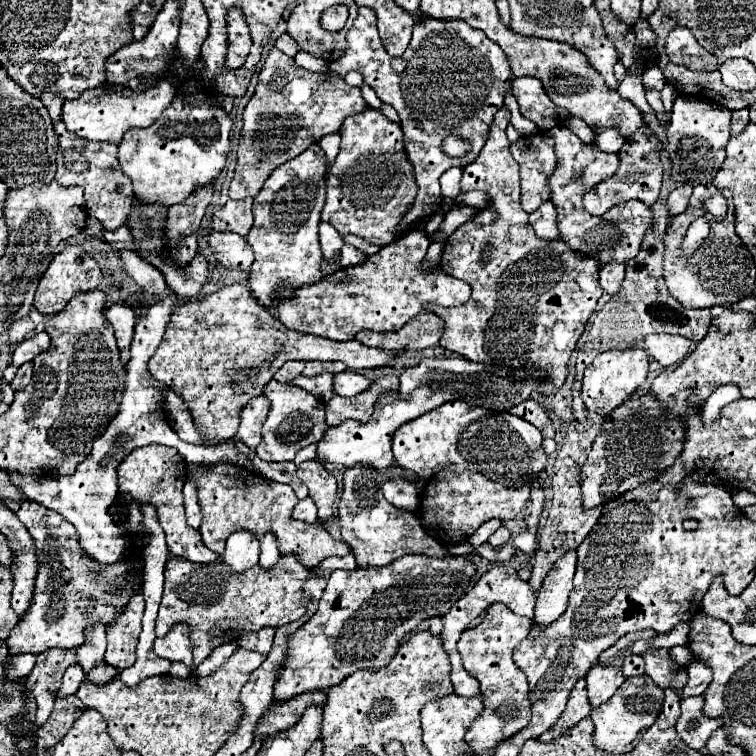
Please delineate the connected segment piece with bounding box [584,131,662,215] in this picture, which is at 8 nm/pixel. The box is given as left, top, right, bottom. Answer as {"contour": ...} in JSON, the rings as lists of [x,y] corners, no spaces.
{"contour":[[[642,131],[628,137],[626,143],[622,145],[620,153],[618,153],[620,155],[620,167],[618,167],[616,175],[612,175],[612,179],[604,179],[602,183],[592,187],[584,195],[586,211],[592,215],[602,215],[610,207],[614,207],[616,203],[622,203],[628,199],[640,199],[650,207],[658,199],[660,185],[662,185],[662,163],[660,163],[660,157],[656,155],[654,149],[656,149],[656,139],[648,137]]]}

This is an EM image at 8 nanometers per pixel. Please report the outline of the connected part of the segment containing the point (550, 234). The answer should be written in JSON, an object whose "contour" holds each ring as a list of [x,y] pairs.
{"contour":[[[550,201],[540,205],[534,213],[530,213],[528,219],[530,227],[540,239],[558,239],[558,227],[556,227],[556,209]]]}

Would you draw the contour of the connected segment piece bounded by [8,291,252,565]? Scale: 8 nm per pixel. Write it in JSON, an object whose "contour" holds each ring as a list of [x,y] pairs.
{"contour":[[[168,291],[166,293],[166,297],[162,297],[162,299],[156,299],[152,305],[148,305],[146,307],[146,317],[140,317],[138,321],[136,321],[136,329],[134,329],[134,339],[132,339],[132,349],[130,349],[130,363],[126,365],[126,389],[124,389],[124,395],[122,395],[122,403],[120,403],[120,411],[118,411],[118,415],[116,415],[116,419],[112,419],[112,423],[108,425],[108,429],[106,429],[106,433],[100,437],[100,439],[96,439],[96,443],[94,443],[94,447],[92,447],[92,453],[90,453],[90,457],[86,457],[80,465],[78,465],[78,469],[76,469],[76,473],[74,475],[68,475],[68,477],[58,477],[58,479],[40,479],[40,477],[20,477],[20,475],[16,475],[16,473],[12,473],[12,471],[8,471],[8,475],[12,477],[12,483],[16,485],[16,487],[22,487],[24,489],[24,495],[28,497],[28,499],[32,499],[32,501],[36,501],[36,503],[40,503],[40,505],[44,505],[44,507],[48,507],[48,509],[52,509],[52,511],[56,511],[56,513],[60,513],[64,519],[68,519],[74,527],[76,527],[76,531],[78,531],[78,543],[80,543],[80,547],[82,547],[82,551],[92,559],[92,561],[96,561],[96,563],[100,563],[100,565],[112,565],[112,563],[116,563],[116,561],[120,561],[124,555],[126,555],[126,551],[128,551],[128,537],[126,537],[126,533],[124,533],[124,529],[122,527],[118,527],[118,525],[114,525],[114,519],[112,519],[112,515],[110,515],[110,505],[114,503],[114,499],[116,499],[116,495],[118,495],[118,475],[116,475],[116,471],[118,471],[118,465],[134,451],[134,449],[138,449],[138,447],[144,447],[144,445],[150,445],[150,443],[162,443],[162,445],[168,445],[168,447],[176,447],[178,451],[180,451],[180,455],[186,459],[186,461],[194,461],[194,463],[218,463],[218,461],[230,461],[230,463],[236,463],[236,465],[242,465],[242,467],[248,467],[248,469],[252,469],[250,465],[248,465],[248,459],[244,459],[244,455],[240,455],[230,443],[228,445],[222,445],[222,447],[206,447],[206,445],[190,445],[190,443],[184,443],[178,435],[176,435],[176,431],[170,427],[170,423],[168,423],[168,419],[166,419],[166,411],[164,411],[164,399],[160,397],[160,393],[158,393],[158,389],[156,389],[156,385],[152,383],[152,375],[150,375],[150,371],[148,371],[148,359],[154,355],[154,351],[156,351],[156,347],[160,345],[160,339],[162,339],[162,335],[164,335],[164,329],[166,329],[166,323],[168,323],[168,319],[170,319],[170,315],[172,315],[172,309],[176,307],[176,303],[178,303],[178,297],[172,293],[172,291]]]}

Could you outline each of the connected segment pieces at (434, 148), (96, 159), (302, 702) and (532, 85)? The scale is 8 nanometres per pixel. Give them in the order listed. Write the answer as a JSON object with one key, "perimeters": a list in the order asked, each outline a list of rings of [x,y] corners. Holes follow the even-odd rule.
{"perimeters":[[[[360,7],[354,25],[346,35],[346,51],[330,63],[330,71],[344,77],[348,71],[358,71],[378,97],[392,105],[400,115],[404,131],[404,149],[414,167],[418,185],[416,199],[404,215],[400,227],[420,227],[440,209],[440,175],[448,167],[464,167],[470,157],[476,157],[488,137],[494,113],[504,105],[504,93],[510,89],[512,71],[508,57],[498,43],[490,41],[480,29],[468,27],[462,19],[428,19],[418,15],[412,31],[412,41],[402,57],[390,57],[378,39],[376,13],[370,7]],[[448,135],[468,139],[470,151],[460,159],[450,159],[442,151],[442,141]]],[[[62,121],[54,125],[54,131],[58,133],[58,149],[60,149],[56,155],[58,171],[56,171],[54,181],[64,187],[82,187],[88,217],[102,221],[102,225],[108,231],[116,231],[118,227],[126,223],[132,209],[132,183],[128,181],[126,175],[122,175],[118,167],[118,157],[116,157],[118,145],[80,139],[72,135],[70,131],[66,131]]],[[[312,691],[310,695],[296,695],[294,699],[288,699],[284,703],[272,703],[270,711],[260,721],[262,737],[280,733],[284,729],[286,731],[292,729],[300,721],[300,717],[304,715],[304,711],[310,705],[322,707],[324,705],[324,699],[326,699],[326,693],[324,691]]],[[[520,77],[512,81],[514,95],[520,105],[520,113],[534,121],[540,129],[550,129],[550,127],[560,127],[566,125],[570,113],[556,107],[548,95],[544,93],[544,87],[540,79],[536,77]]]]}

